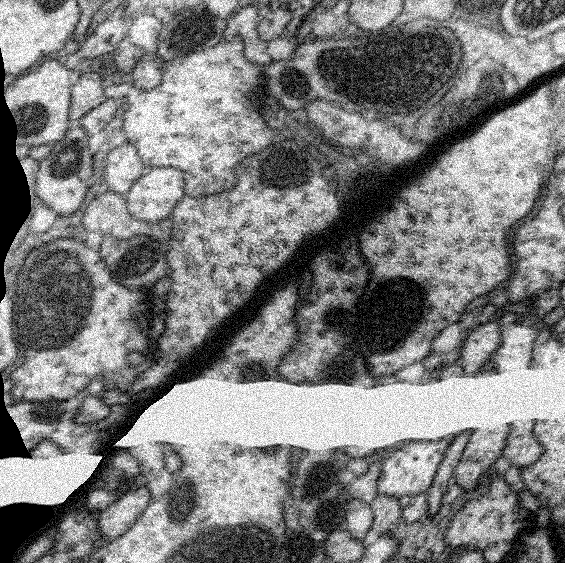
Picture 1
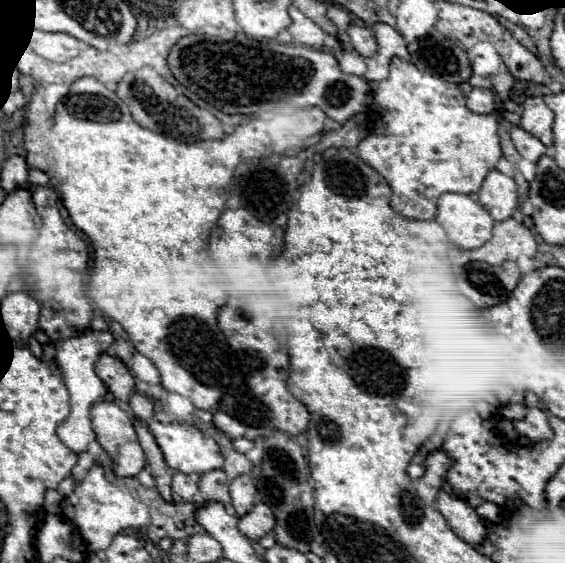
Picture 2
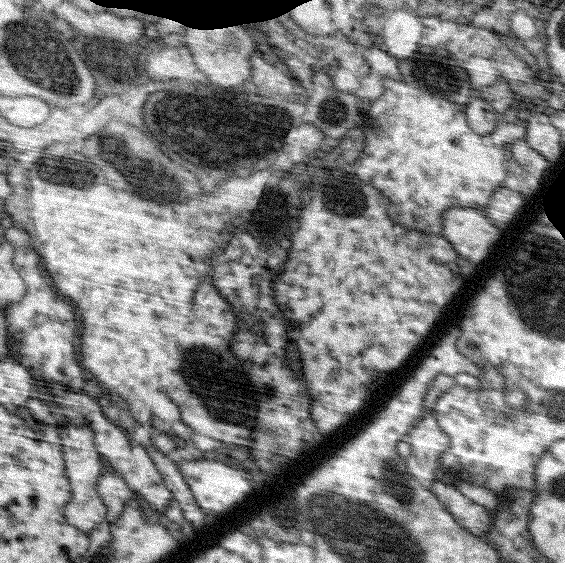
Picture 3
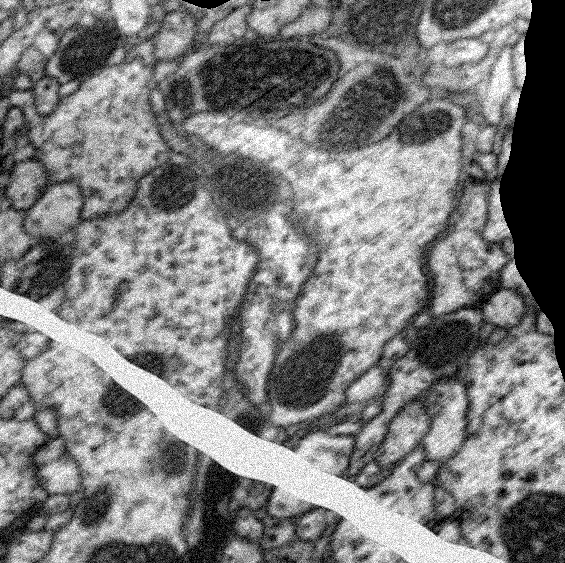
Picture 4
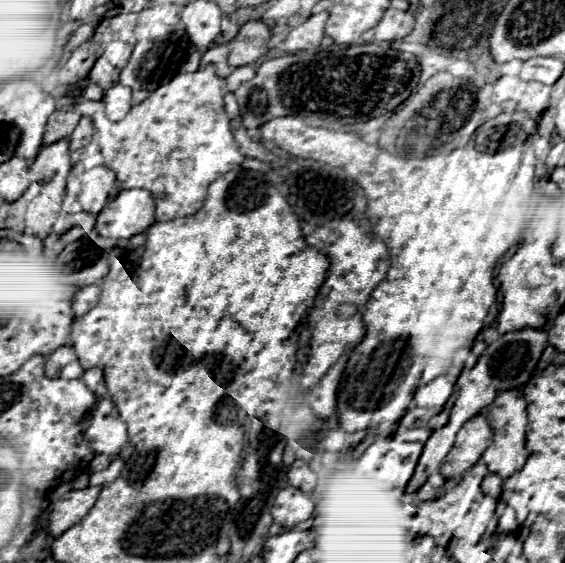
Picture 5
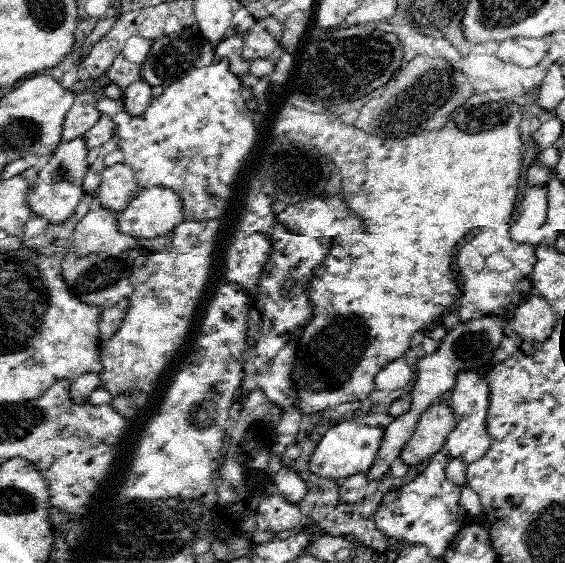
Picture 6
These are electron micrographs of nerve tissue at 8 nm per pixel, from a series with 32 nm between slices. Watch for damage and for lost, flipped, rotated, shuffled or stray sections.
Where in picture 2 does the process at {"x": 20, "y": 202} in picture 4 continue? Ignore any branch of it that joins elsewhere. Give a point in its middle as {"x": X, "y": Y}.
{"x": 499, "y": 194}

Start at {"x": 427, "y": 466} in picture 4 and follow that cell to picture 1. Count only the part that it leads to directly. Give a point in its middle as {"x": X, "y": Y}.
{"x": 512, "y": 476}

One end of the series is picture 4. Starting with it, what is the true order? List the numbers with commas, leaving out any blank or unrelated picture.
4, 5, 6, 3, 1, 2

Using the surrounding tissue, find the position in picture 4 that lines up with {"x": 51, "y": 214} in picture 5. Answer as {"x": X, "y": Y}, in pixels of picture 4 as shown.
{"x": 10, "y": 239}

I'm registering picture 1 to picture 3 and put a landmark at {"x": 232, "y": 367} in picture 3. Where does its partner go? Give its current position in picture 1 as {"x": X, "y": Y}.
{"x": 369, "y": 296}

